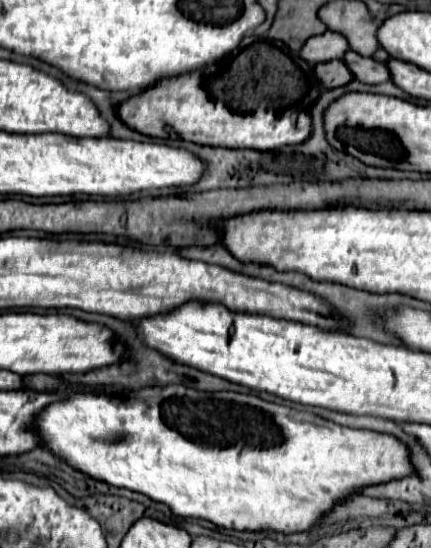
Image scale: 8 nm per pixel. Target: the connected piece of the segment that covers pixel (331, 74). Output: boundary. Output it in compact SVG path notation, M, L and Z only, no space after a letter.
M332 60L332 62L324 62L324 64L316 64L316 74L318 74L320 82L326 88L346 86L348 82L354 80L354 74L350 72L350 68L342 60Z

